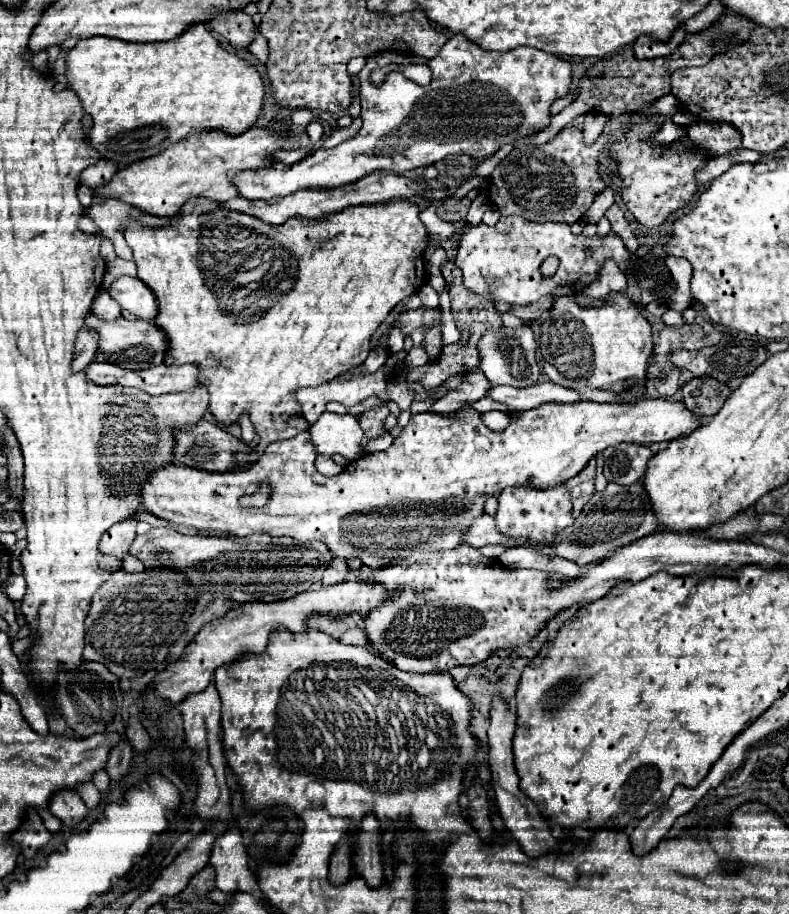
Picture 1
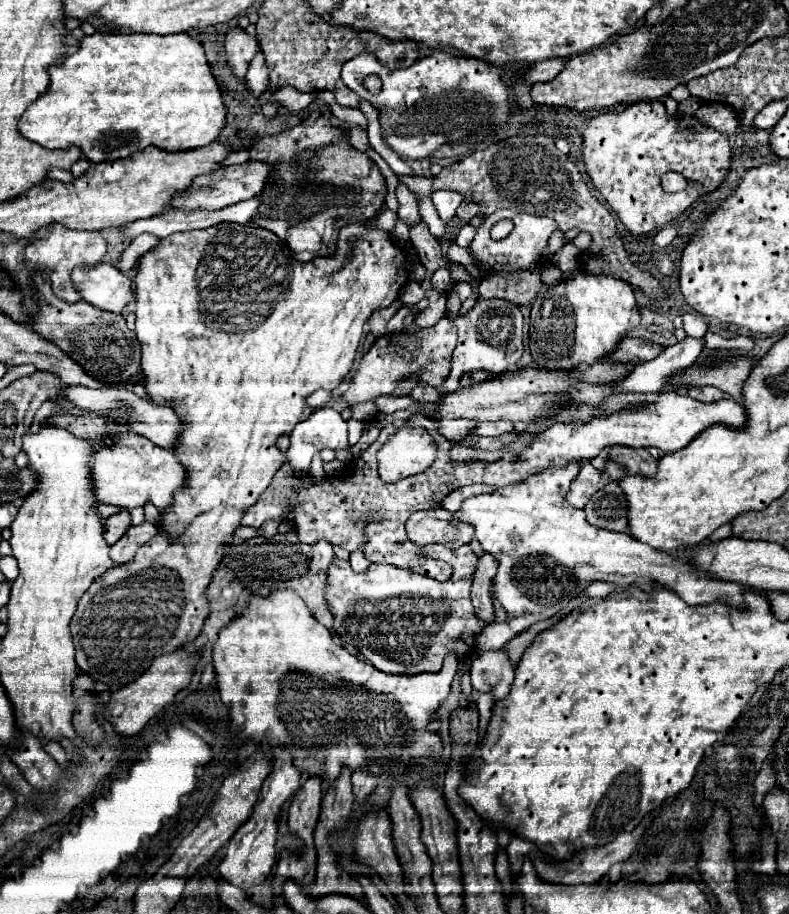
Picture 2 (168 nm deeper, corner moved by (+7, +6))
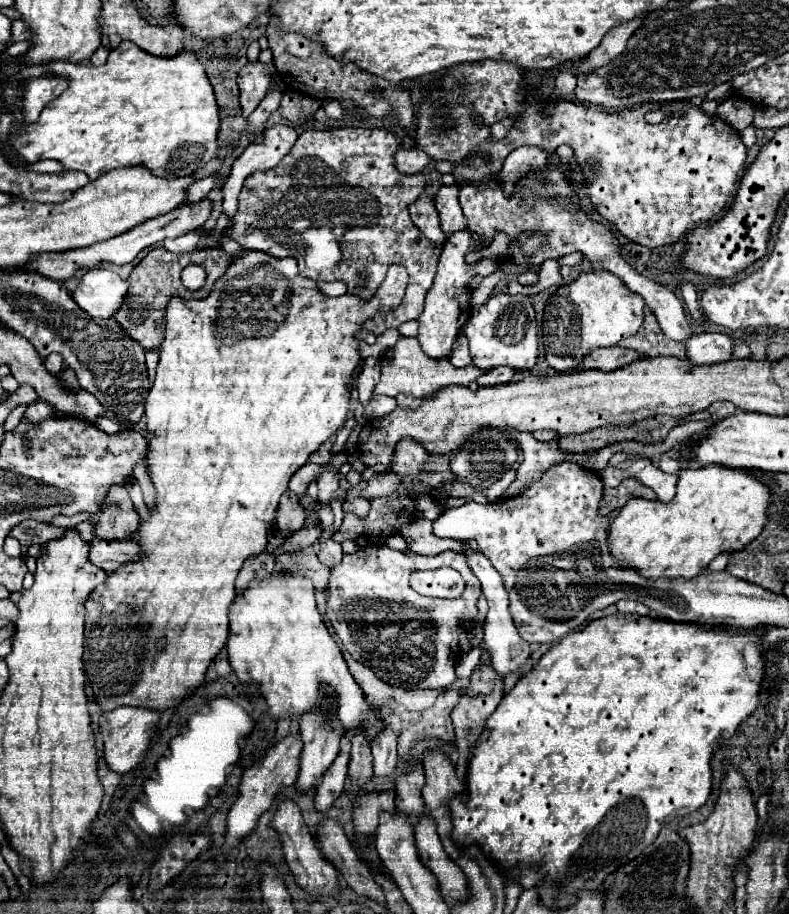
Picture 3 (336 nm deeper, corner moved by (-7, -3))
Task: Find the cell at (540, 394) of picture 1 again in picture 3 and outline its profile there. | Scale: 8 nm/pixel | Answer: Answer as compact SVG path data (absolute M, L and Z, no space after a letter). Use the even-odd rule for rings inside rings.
M699 333L687 341L687 357L695 365L721 363L733 357L733 339L721 333Z

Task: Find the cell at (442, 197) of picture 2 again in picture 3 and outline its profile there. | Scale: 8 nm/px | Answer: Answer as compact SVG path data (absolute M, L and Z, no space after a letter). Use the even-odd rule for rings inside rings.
M441 187L435 195L435 207L441 219L441 229L449 237L455 231L467 229L467 219L459 205L459 187Z

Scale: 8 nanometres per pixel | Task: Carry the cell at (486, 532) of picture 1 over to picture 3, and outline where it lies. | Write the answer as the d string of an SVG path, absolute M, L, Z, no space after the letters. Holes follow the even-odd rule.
M415 517L415 521L403 529L403 537L409 543L411 551L419 555L439 555L443 551L461 551L463 547L463 541L435 537L431 531L431 521L423 517Z

